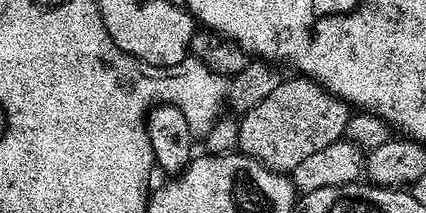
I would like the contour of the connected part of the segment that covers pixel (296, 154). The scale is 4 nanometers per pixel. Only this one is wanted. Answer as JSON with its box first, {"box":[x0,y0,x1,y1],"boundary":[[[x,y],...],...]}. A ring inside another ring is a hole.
{"box":[238,77,352,172],"boundary":[[[290,77],[272,88],[272,96],[245,111],[238,124],[238,150],[269,170],[279,172],[293,172],[296,164],[301,164],[307,156],[320,152],[320,148],[328,148],[328,144],[343,141],[345,126],[352,115],[347,103],[330,94],[313,78]]]}

